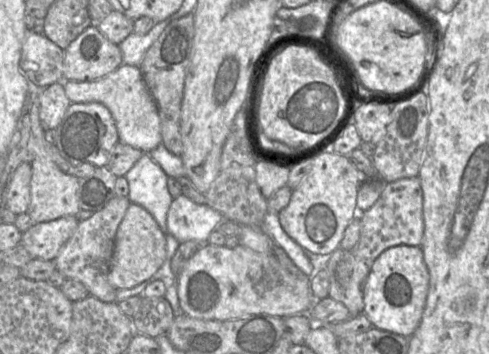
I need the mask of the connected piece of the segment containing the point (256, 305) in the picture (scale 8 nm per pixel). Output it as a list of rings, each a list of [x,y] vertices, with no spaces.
[[[205,244],[188,260],[176,279],[180,310],[188,317],[198,320],[227,321],[252,315],[286,318],[308,314],[315,302],[310,291],[309,281],[301,281],[291,274],[273,253],[259,253],[245,246],[228,248]]]

